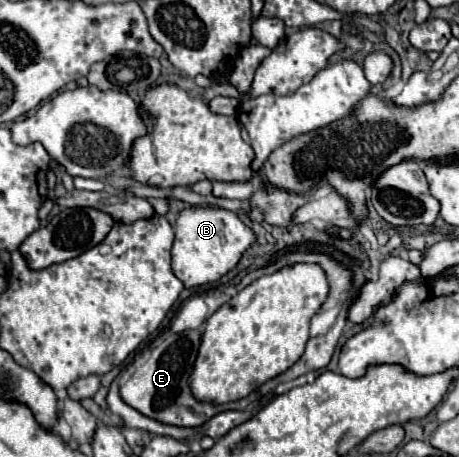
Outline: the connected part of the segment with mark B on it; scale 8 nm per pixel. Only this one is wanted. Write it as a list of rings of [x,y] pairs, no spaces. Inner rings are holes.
[[[187,207],[179,211],[174,230],[173,273],[187,289],[219,281],[225,273],[237,267],[243,253],[257,241],[253,229],[249,229],[233,211],[223,207]]]

